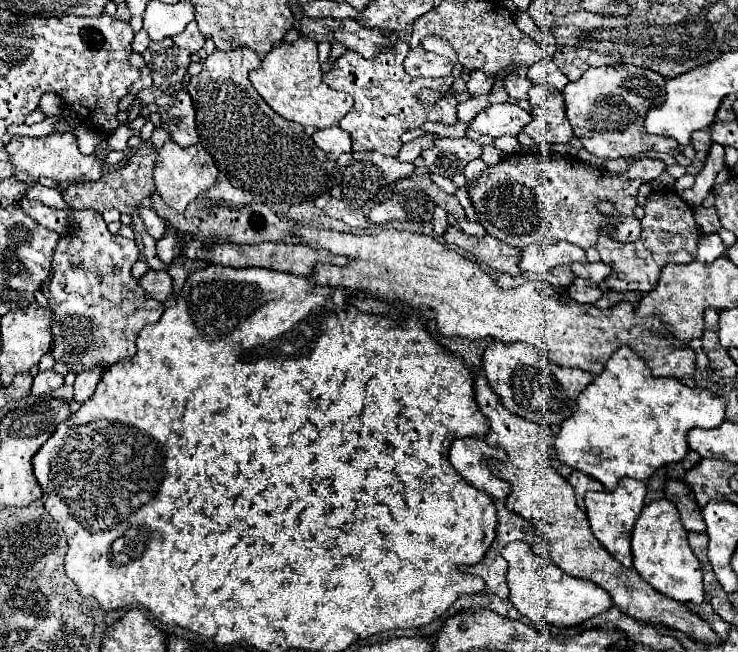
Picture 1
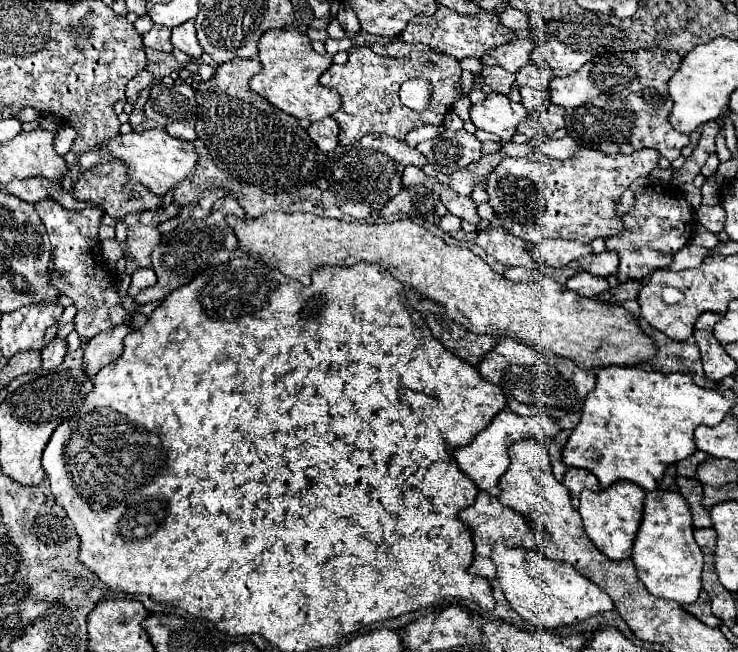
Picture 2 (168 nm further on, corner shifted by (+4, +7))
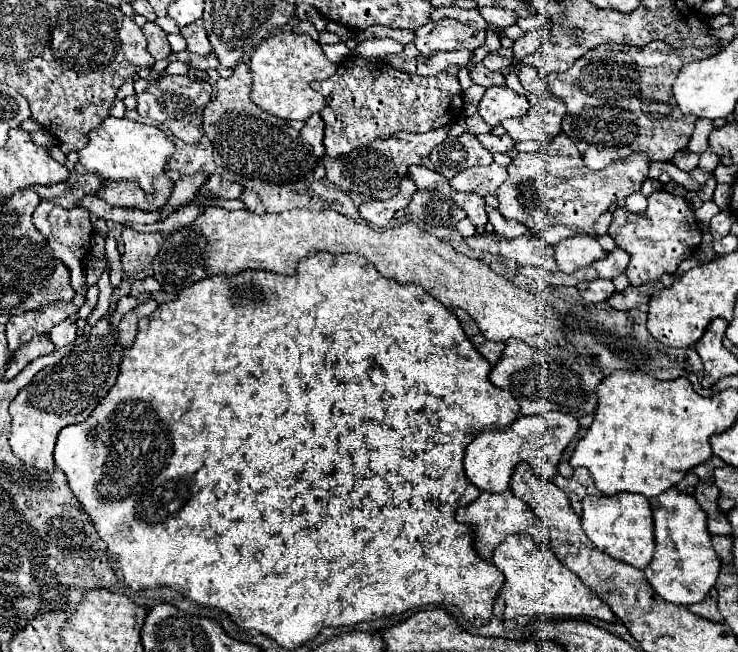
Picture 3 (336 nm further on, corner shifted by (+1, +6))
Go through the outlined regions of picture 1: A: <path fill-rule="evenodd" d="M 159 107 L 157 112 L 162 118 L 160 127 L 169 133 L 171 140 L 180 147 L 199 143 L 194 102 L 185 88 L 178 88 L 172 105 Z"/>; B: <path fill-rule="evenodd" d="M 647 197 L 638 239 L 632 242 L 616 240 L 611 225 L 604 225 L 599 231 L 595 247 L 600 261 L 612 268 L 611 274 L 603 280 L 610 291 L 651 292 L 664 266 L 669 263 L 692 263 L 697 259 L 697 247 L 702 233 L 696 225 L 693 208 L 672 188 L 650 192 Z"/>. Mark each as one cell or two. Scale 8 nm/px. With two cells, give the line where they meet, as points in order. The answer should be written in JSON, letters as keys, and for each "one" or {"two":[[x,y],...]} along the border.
{"A":"one","B":"one"}

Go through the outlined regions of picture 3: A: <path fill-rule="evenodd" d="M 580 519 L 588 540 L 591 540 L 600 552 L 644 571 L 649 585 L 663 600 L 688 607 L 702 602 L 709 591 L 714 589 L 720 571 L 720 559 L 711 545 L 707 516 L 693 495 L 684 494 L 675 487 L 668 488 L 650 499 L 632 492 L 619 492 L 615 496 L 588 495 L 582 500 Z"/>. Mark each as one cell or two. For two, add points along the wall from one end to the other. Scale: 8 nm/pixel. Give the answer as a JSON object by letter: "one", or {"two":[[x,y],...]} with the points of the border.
{"A":{"two":[[649,499],[653,522],[654,546],[651,558],[643,568],[644,570]]}}

